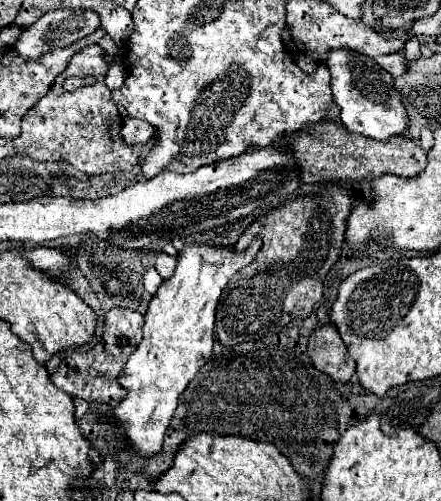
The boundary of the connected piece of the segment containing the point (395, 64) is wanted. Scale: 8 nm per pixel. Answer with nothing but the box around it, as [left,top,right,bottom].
[375,53,407,79]

